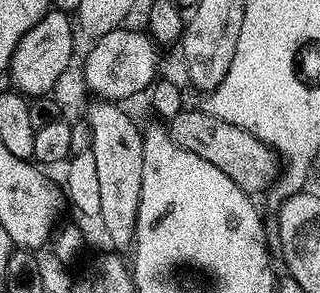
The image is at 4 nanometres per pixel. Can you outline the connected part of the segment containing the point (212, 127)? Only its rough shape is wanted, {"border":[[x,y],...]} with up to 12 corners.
{"border":[[204,108],[168,118],[169,138],[246,190],[278,176],[274,150]]}

